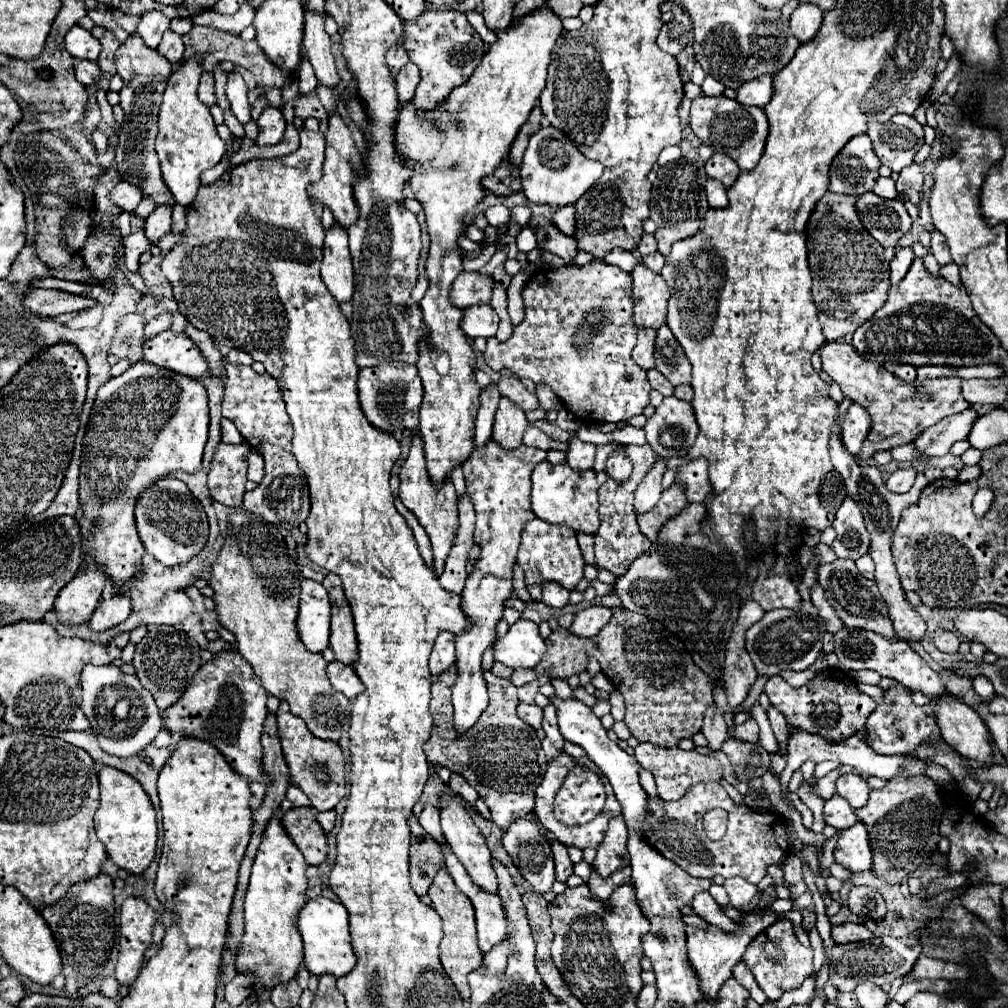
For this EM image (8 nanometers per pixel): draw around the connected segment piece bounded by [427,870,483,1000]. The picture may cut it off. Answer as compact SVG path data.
M443 870L435 876L431 888L429 888L429 898L431 898L431 906L433 910L441 916L443 920L443 940L441 940L441 964L443 970L447 972L447 976L453 980L459 996L463 1000L469 1000L469 984L467 984L467 974L481 968L483 964L483 952L477 946L477 928L475 928L475 912L471 908L471 902L467 900L467 896L463 896L463 892L459 892L455 888L455 882L451 880L451 876Z

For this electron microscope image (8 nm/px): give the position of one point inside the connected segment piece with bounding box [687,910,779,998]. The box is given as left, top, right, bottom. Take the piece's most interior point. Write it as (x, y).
(713, 953)

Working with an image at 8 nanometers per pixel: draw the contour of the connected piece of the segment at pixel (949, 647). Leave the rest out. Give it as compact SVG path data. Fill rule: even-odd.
M937 628L933 632L933 642L941 652L947 652L947 654L955 654L959 650L959 638L945 628Z

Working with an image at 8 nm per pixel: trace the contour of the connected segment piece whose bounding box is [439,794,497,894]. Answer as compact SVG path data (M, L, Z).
M451 794L447 800L441 802L441 828L443 828L443 834L445 834L445 840L447 844L451 846L453 854L459 858L459 862L465 866L467 874L471 876L471 880L485 892L491 892L491 894L497 894L497 874L493 870L493 864L491 864L491 850L487 846L487 840L485 836L481 834L481 830L475 826L475 822L471 820L469 812L465 810L465 806L461 802L457 802L457 798L453 798L455 794Z

